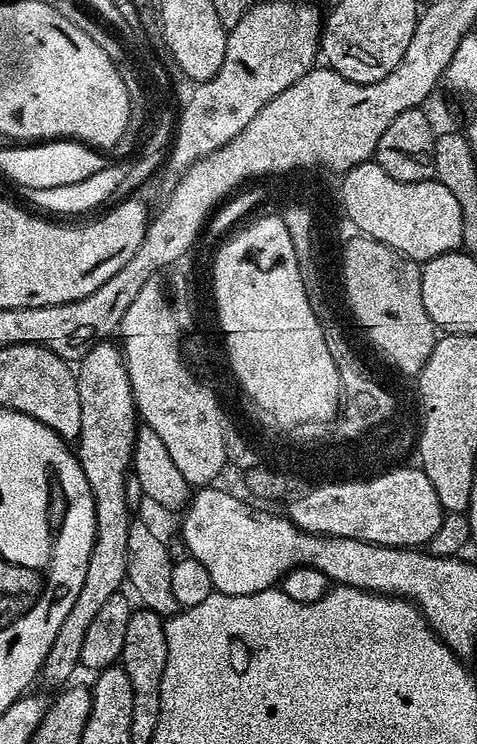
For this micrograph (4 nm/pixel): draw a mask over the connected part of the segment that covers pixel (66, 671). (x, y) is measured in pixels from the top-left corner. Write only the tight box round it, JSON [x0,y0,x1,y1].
[42,343,138,686]

